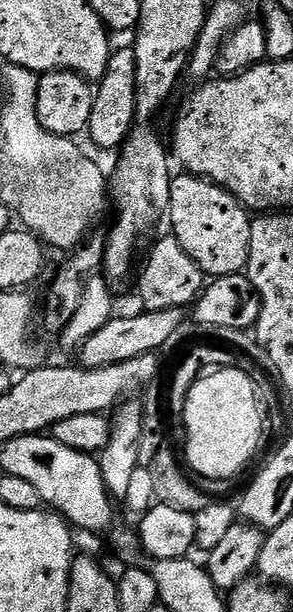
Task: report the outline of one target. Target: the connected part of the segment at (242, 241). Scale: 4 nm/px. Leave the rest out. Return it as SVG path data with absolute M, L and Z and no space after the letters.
M191 174L172 177L169 215L175 225L174 237L179 239L185 252L203 269L204 275L212 279L242 274L247 269L252 219L247 218L245 206L244 210L229 191L203 178L194 178Z

